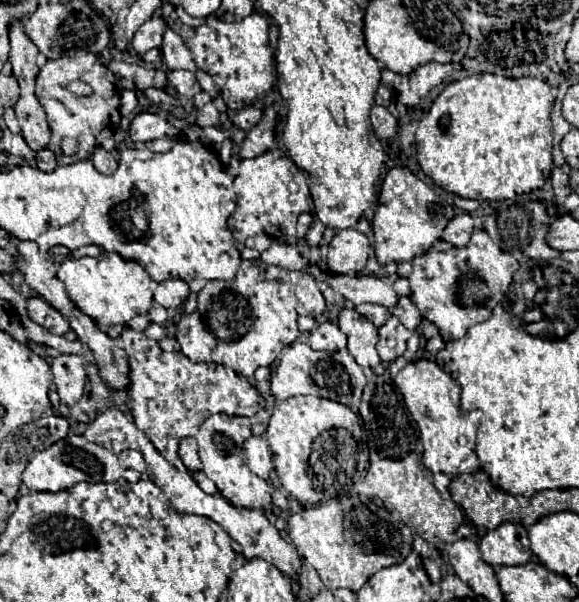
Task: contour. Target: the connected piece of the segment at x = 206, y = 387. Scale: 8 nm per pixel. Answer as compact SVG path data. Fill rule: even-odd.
M124 328L120 332L122 350L128 358L128 398L132 422L144 432L156 450L180 470L178 444L182 438L192 438L198 434L200 424L212 414L228 414L228 416L246 416L254 418L258 410L264 408L264 398L258 394L258 388L242 380L232 370L212 364L198 362L192 364L186 356L162 356L158 346L142 338L140 330Z

